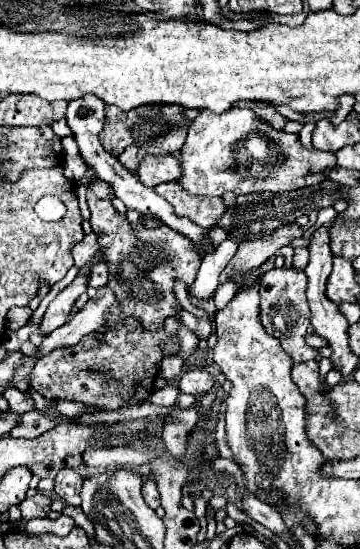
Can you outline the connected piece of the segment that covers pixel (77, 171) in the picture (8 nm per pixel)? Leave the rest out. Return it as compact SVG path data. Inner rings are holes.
M73 136L65 137L61 141L64 147L64 175L75 184L74 186L77 186L87 170L87 165L79 154L79 148Z

